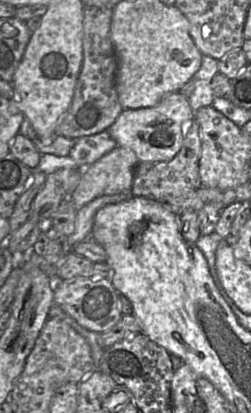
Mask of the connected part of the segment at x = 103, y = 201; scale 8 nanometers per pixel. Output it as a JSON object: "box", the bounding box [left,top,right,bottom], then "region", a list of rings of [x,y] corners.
{"box":[67,193,131,251],"region":[[[131,193],[103,195],[93,199],[88,204],[83,206],[79,211],[77,211],[76,229],[72,235],[67,237],[70,251],[75,244],[84,241],[91,236],[94,218],[99,209],[109,204],[126,201],[130,199],[131,196]]]}

